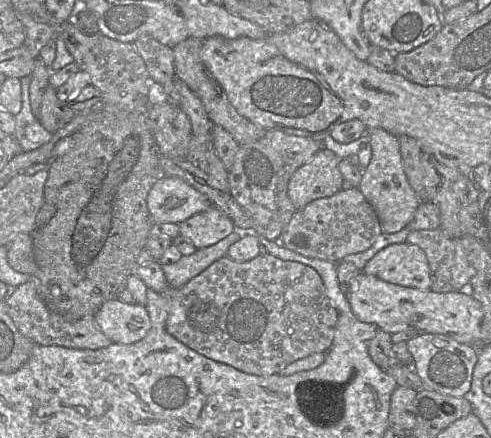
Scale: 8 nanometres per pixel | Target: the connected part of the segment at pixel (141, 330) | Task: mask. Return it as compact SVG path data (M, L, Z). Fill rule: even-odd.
M108 300L93 315L99 330L117 344L133 344L143 339L151 327L146 307Z

